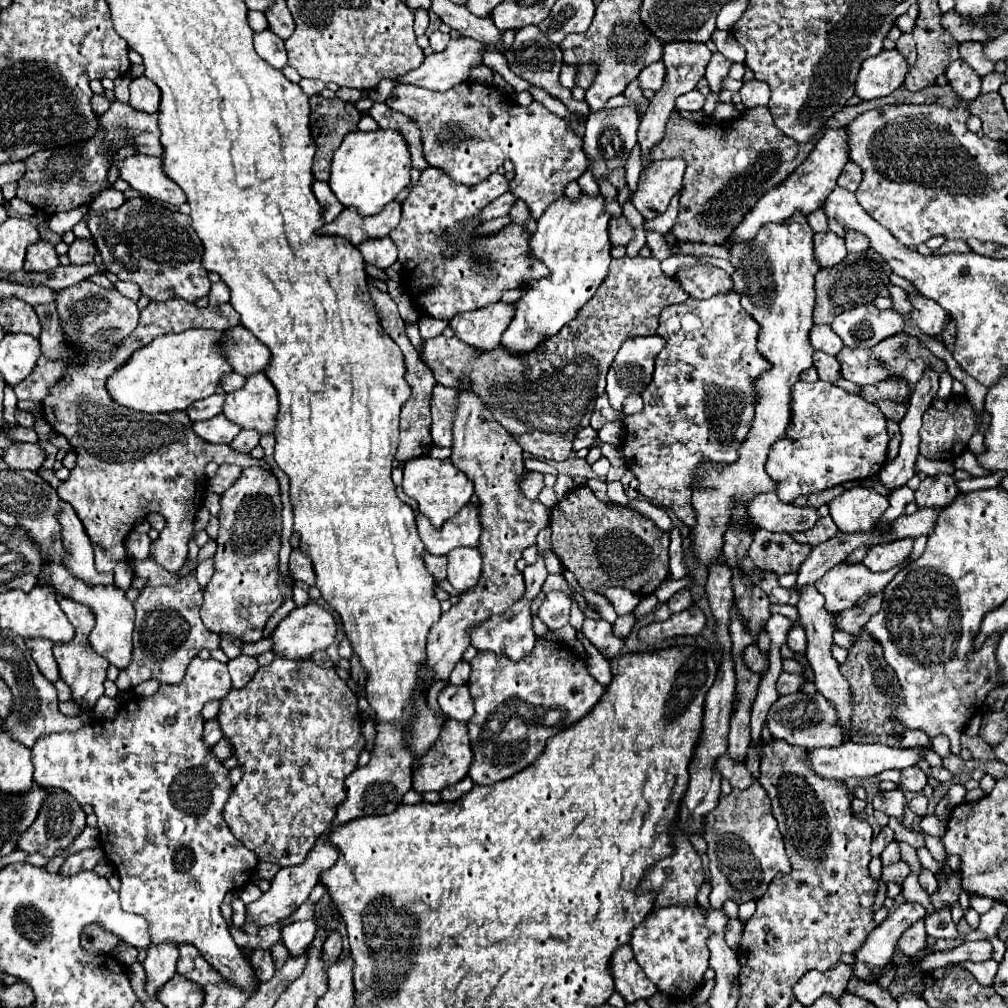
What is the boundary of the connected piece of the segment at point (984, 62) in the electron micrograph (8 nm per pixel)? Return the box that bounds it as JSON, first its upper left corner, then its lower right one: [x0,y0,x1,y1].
[959,43,995,77]

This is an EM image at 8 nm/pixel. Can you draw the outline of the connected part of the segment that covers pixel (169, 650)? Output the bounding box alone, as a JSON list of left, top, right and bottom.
[115,559,219,691]

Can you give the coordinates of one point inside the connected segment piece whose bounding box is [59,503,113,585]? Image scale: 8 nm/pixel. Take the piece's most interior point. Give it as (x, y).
(79, 561)

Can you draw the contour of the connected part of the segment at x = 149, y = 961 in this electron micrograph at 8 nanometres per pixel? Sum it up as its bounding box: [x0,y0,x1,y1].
[143,945,177,999]

